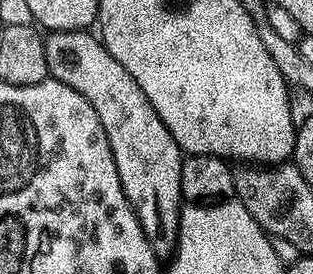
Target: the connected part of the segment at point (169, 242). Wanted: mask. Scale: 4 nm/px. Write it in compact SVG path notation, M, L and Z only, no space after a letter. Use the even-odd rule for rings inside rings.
M87 30L77 32L51 32L43 41L45 46L45 62L50 79L65 82L65 86L73 86L93 110L97 110L97 118L101 118L101 126L105 130L105 138L109 138L109 150L113 150L113 162L117 162L117 174L121 178L121 186L125 190L125 198L131 204L132 210L141 222L141 230L145 230L145 238L149 246L153 246L155 255L167 258L175 251L175 244L179 241L179 213L184 203L181 194L181 166L185 156L177 146L173 134L161 122L157 110L145 98L145 90L137 86L133 74L109 54L98 35L90 36Z

